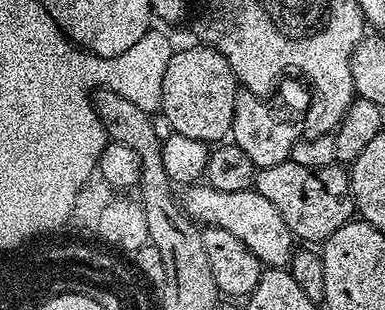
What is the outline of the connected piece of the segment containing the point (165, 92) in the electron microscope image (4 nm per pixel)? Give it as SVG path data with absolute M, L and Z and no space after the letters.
M197 46L175 50L168 61L168 69L164 69L160 115L167 119L173 134L193 137L207 145L218 145L230 135L240 84L228 61L224 61L216 48Z

